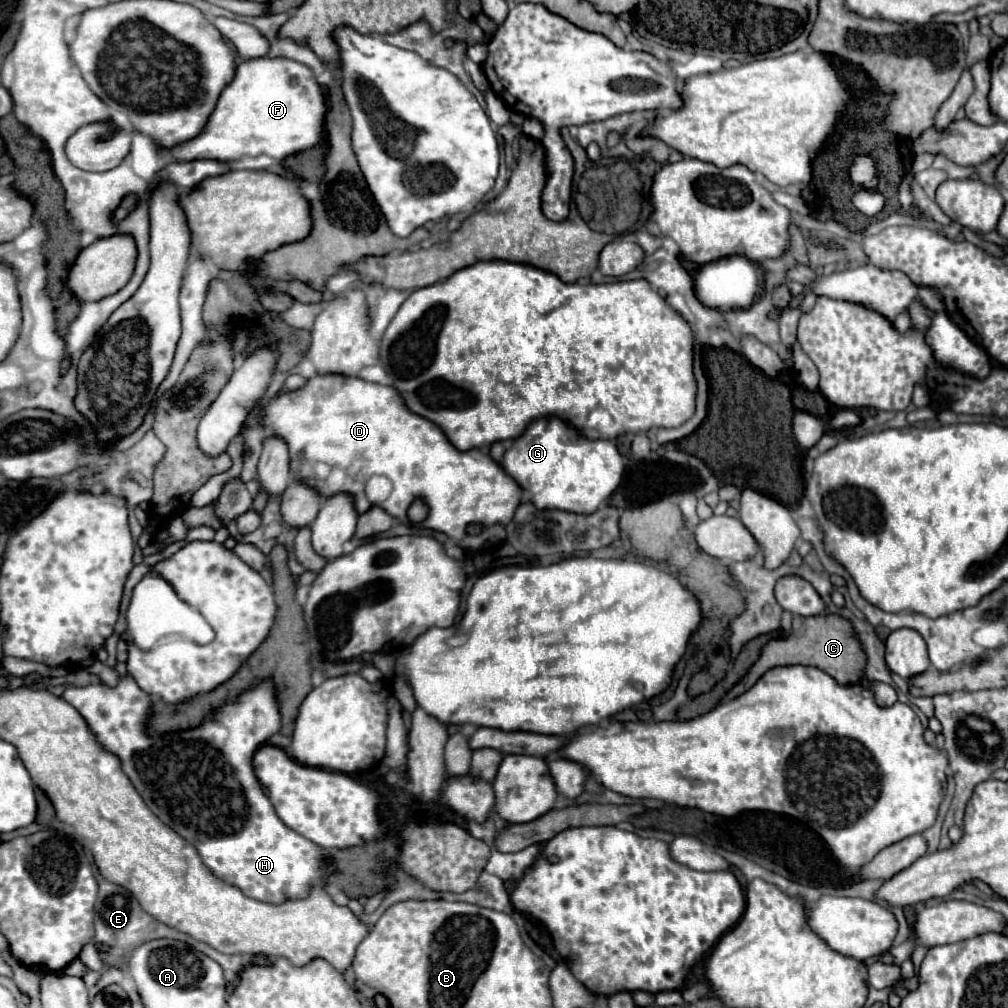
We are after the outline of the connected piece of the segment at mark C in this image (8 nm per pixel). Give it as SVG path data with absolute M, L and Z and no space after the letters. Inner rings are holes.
M816 615L816 617L794 617L792 635L786 639L770 641L764 649L760 659L754 663L754 667L748 671L748 675L734 685L724 701L736 699L744 691L748 691L768 669L782 667L782 665L810 665L826 671L832 675L838 683L860 683L864 677L866 667L866 653L862 649L862 643L852 627L852 623L840 615Z

